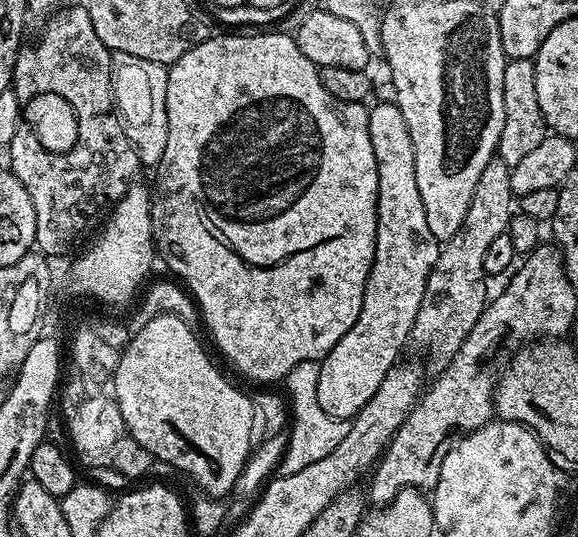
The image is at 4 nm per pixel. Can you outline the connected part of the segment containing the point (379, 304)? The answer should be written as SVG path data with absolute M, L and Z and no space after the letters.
M393 101L378 103L369 108L370 120L368 129L372 137L372 153L376 153L376 169L378 170L378 224L376 225L376 253L372 261L372 269L368 273L368 281L364 289L364 305L360 305L360 317L356 317L356 325L336 341L336 345L321 360L316 381L316 401L320 401L320 409L333 419L353 420L354 416L372 401L372 393L380 389L380 381L388 377L388 373L399 362L398 354L402 346L410 339L410 330L416 321L416 313L420 313L420 301L424 301L424 285L428 285L428 277L438 260L440 244L432 237L432 229L428 229L428 220L424 217L424 201L420 201L420 188L416 186L416 157L412 137L408 133L408 125L404 125L404 113L400 113L398 104Z

